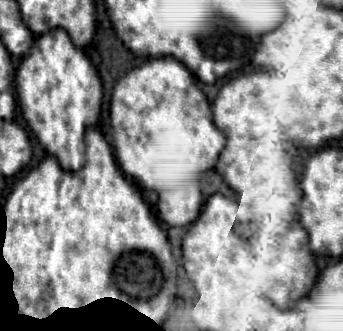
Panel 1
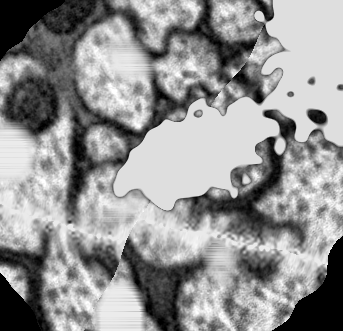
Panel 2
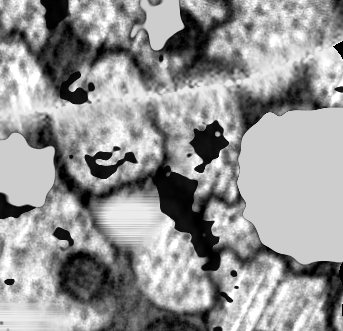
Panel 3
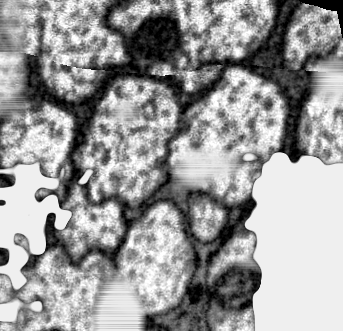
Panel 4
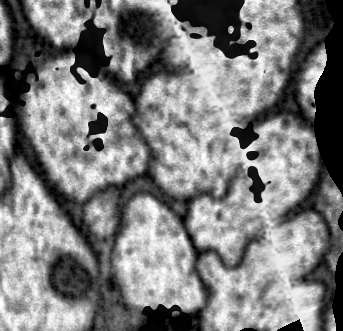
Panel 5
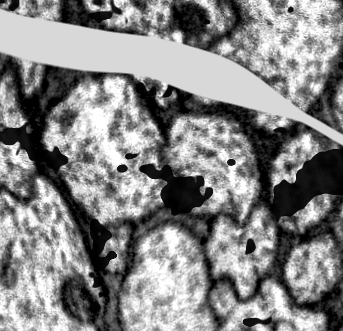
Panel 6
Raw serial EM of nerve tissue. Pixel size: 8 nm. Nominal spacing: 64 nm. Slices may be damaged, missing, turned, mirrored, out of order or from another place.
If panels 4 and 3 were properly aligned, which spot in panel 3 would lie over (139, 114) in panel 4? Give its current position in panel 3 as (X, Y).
(194, 109)

